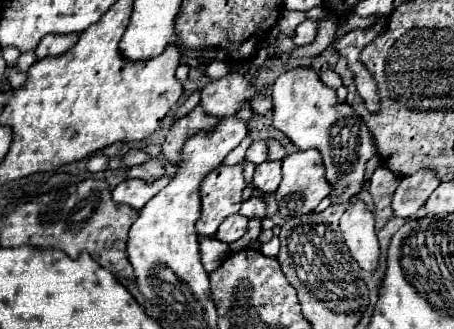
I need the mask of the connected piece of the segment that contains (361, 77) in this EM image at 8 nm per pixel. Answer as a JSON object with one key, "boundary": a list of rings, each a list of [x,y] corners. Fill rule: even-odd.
{"boundary":[[[358,61],[354,67],[350,67],[350,71],[352,71],[354,75],[358,95],[364,99],[366,107],[368,107],[372,113],[376,113],[378,107],[380,107],[380,97],[378,97],[376,83],[374,83],[372,75],[368,73],[368,70],[360,61]]]}

